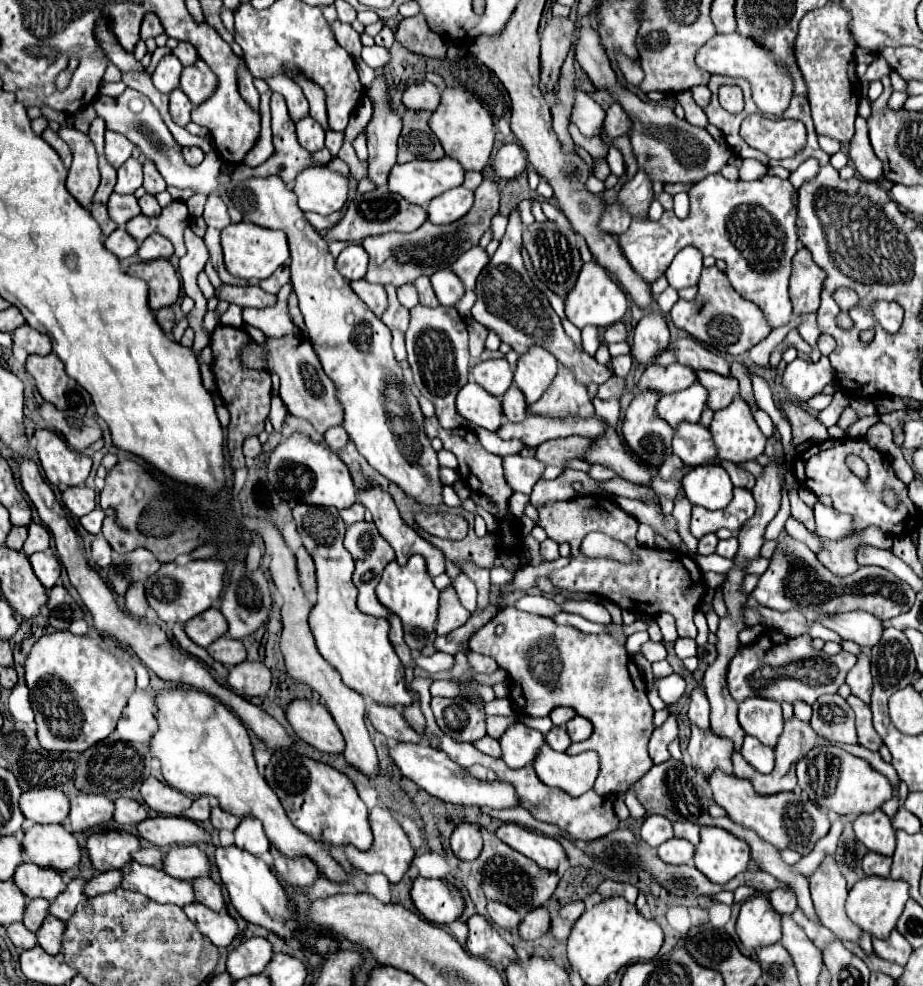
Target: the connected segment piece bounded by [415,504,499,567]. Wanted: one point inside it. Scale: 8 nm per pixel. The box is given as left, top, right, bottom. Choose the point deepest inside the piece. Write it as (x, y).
(483, 550)

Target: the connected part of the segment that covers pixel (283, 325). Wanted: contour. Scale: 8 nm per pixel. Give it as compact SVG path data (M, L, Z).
M291 283L284 285L279 291L279 301L273 307L265 309L253 309L245 307L243 309L243 321L251 327L261 329L267 337L281 337L287 333L299 333L299 329L291 323L287 315L287 300L293 288Z

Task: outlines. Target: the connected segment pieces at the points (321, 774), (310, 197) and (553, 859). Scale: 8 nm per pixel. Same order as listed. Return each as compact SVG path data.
M287 749L273 753L265 769L265 779L269 787L277 793L287 811L287 817L299 831L331 847L353 845L361 851L367 851L371 847L373 833L367 817L367 805L357 795L357 789L349 781L349 777L341 771L301 757L293 749Z
M309 167L303 173L299 173L299 177L295 179L295 195L299 197L299 209L301 211L315 211L321 215L331 215L335 211L341 211L345 201L347 201L347 189L349 189L349 181L331 171L329 167Z
M503 823L495 831L495 835L503 843L513 847L515 851L533 859L543 869L553 869L555 871L559 861L565 857L565 851L563 851L563 847L557 839L541 835L541 833L531 831L531 829L525 829L517 823Z

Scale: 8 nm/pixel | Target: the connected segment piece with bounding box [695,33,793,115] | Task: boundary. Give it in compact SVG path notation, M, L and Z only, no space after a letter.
M737 33L715 35L711 41L707 41L707 45L703 45L697 51L695 63L699 65L699 69L705 69L711 75L749 79L753 89L753 99L757 105L761 105L761 111L767 115L781 115L791 101L793 83L789 73L781 65L777 65L765 49L759 49L759 45L753 45L745 37L739 37Z

